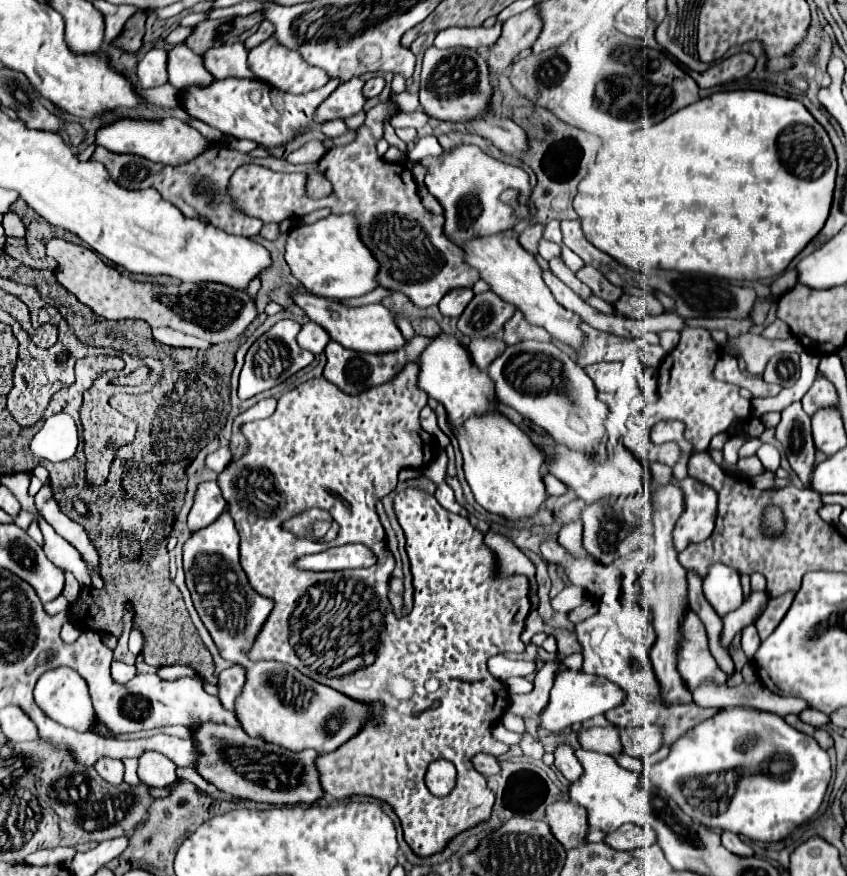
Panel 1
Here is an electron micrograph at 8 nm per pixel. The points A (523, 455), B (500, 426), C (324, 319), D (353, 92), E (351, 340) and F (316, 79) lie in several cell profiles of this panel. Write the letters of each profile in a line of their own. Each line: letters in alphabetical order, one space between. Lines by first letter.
A B
C E
D
F

